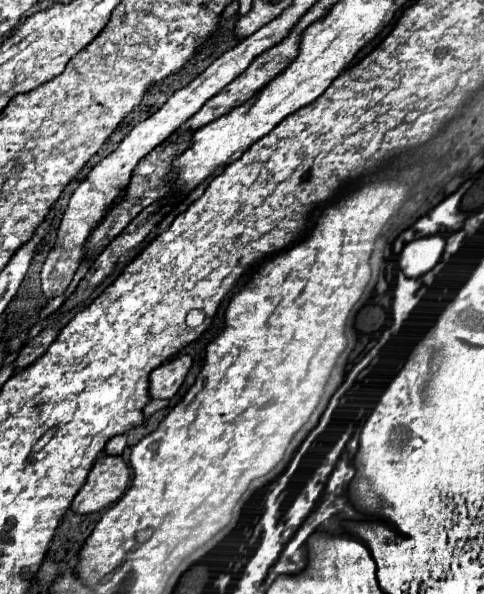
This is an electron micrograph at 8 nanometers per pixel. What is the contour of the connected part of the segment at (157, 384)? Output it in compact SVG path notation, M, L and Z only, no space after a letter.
M178 356L158 366L150 374L150 390L148 390L150 398L168 398L170 400L182 386L184 376L188 374L190 366L192 366L190 356Z

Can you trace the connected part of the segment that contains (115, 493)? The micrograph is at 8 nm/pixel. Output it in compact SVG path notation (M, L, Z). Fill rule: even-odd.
M102 454L100 458L104 458L104 462L98 460L92 466L86 484L72 502L72 510L78 514L100 512L102 508L114 504L130 482L130 470L122 456Z

